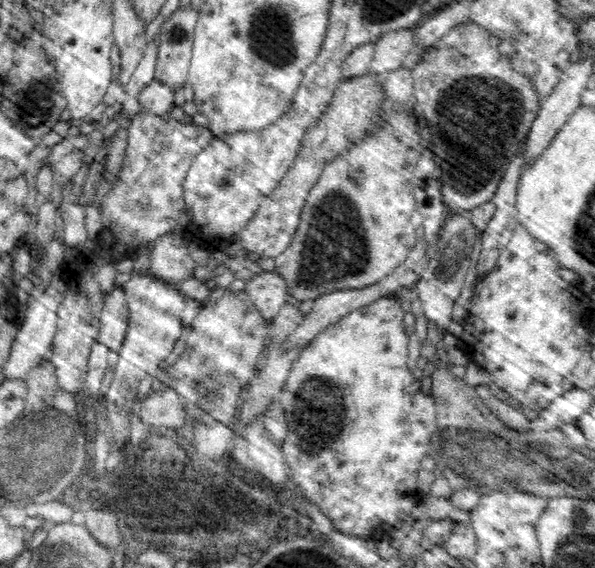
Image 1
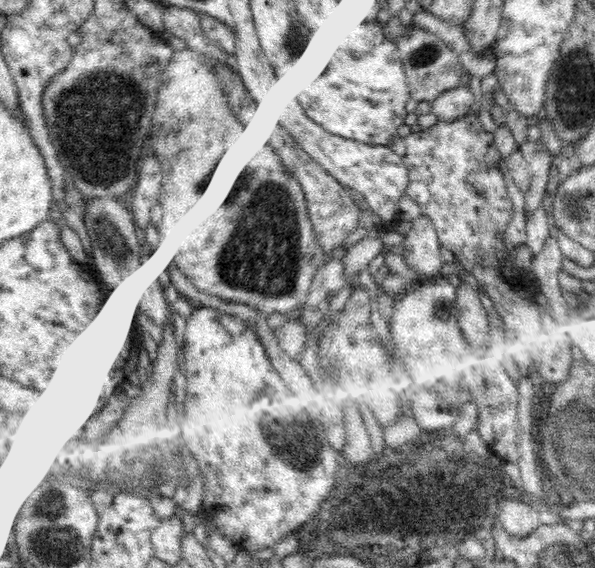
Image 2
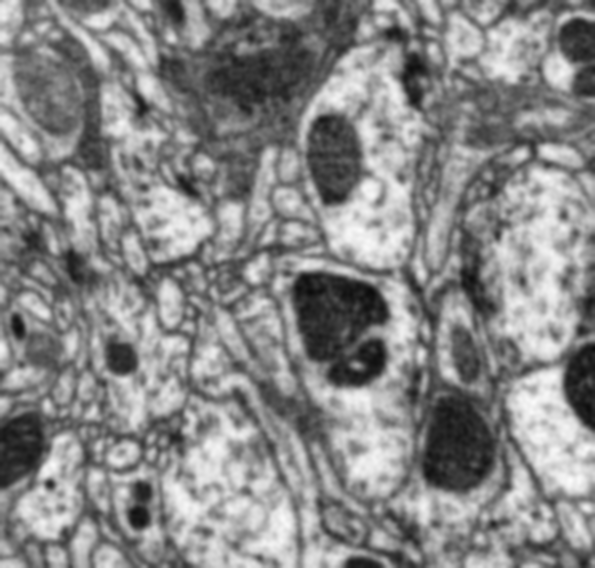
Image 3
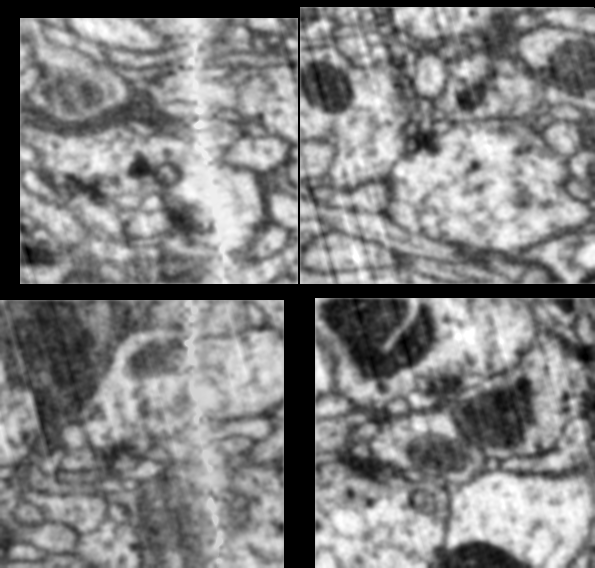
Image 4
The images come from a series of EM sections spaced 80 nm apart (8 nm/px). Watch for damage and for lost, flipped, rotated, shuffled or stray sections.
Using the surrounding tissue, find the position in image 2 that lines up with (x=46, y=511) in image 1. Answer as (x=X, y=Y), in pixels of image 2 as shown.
(x=578, y=513)

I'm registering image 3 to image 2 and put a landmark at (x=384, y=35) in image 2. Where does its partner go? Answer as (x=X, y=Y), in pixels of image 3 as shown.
(x=178, y=552)

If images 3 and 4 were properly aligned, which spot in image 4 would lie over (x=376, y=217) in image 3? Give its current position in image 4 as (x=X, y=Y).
(x=237, y=389)

